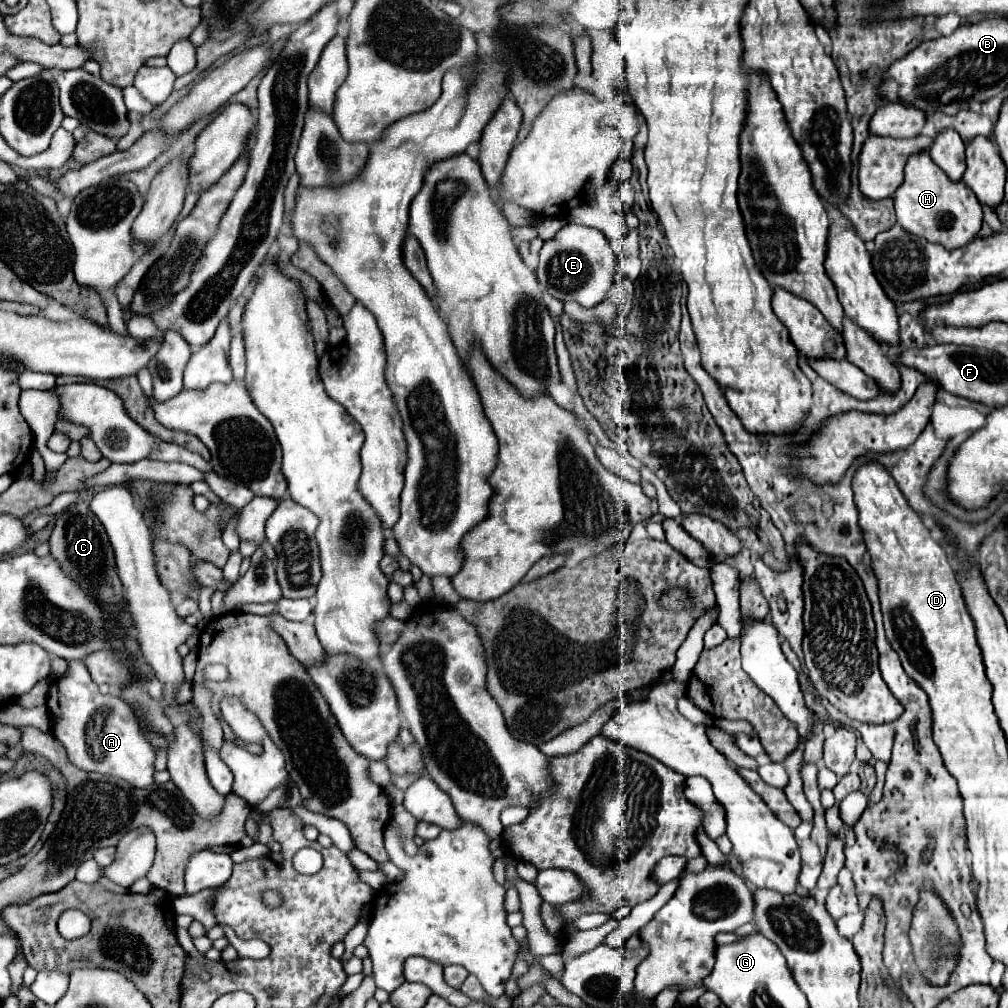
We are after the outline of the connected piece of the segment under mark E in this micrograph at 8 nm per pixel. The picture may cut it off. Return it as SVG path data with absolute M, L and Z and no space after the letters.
M567 224L551 240L543 244L537 278L541 284L545 284L547 292L557 300L561 302L573 300L585 308L591 308L605 300L607 292L613 288L615 272L617 260L611 242L595 228Z

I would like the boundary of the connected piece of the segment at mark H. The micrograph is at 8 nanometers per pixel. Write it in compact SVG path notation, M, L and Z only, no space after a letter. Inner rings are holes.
M927 152L909 158L905 166L905 182L897 188L893 198L897 222L907 232L923 236L929 242L939 242L951 250L969 244L979 234L983 224L983 208L975 194L961 180L947 180L947 174L937 164L933 164ZM945 218L949 220L945 222Z

